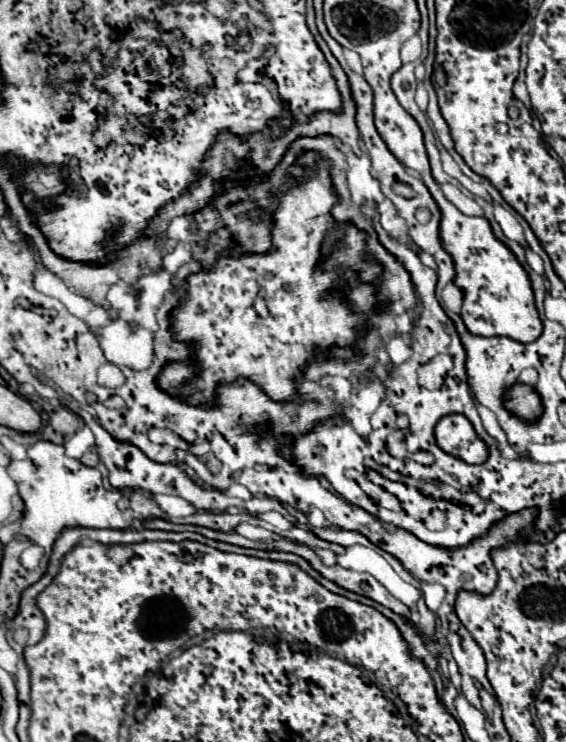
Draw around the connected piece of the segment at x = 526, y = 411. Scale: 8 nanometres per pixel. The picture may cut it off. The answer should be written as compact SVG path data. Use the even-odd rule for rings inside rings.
M518 383L510 389L510 393L506 395L506 407L514 411L518 417L528 419L528 421L534 421L542 413L538 393L530 385L524 385L524 383Z

